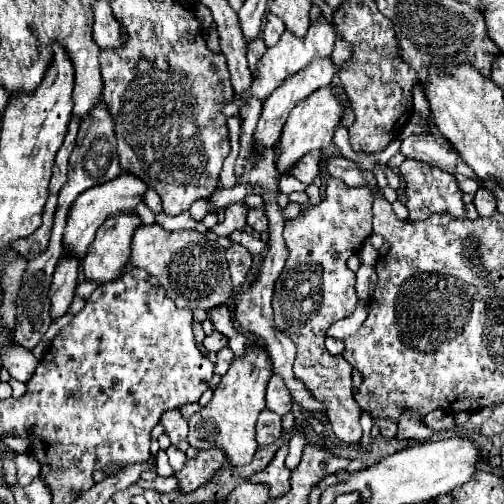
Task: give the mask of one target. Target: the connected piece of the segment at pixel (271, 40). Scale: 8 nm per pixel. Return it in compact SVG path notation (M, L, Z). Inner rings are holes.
M268 14L268 18L266 18L266 26L264 26L264 30L262 30L262 38L264 38L266 46L268 46L268 48L274 46L274 44L280 40L280 36L282 36L284 30L286 30L286 28L284 28L282 20L276 18L274 14Z

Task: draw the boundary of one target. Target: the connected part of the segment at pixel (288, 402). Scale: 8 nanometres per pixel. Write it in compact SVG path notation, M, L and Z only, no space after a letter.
M272 374L266 386L266 408L276 412L278 416L284 416L292 410L292 396L288 388L284 386L284 380L278 374Z

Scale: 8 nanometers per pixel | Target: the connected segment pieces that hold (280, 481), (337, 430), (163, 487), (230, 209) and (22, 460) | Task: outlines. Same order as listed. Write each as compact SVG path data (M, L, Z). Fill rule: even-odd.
M282 446L274 460L260 472L256 472L250 480L252 482L266 482L270 486L270 498L280 498L288 494L290 488L290 470L284 466L284 458L288 454L288 446Z
M330 178L326 184L326 196L318 206L308 206L302 210L302 214L290 222L286 222L284 228L284 240L288 246L288 258L286 266L280 274L280 278L274 284L274 298L272 298L272 308L274 308L274 322L276 328L288 334L292 342L296 344L296 378L312 392L312 396L320 398L326 406L326 416L332 424L334 434L348 444L358 444L362 438L362 428L360 428L360 406L354 402L352 396L352 366L342 356L330 356L328 350L324 348L324 338L328 328L340 320L346 318L354 312L356 308L356 274L346 266L346 260L354 256L364 240L372 234L372 202L374 194L368 186L354 186L348 188L342 180Z
M158 476L158 478L156 478L156 480L152 480L152 482L138 480L138 484L140 484L142 488L152 488L152 490L158 490L160 494L162 494L162 492L172 492L172 490L176 490L176 488L178 488L176 476L168 476L168 478Z
M234 202L234 204L228 204L224 208L224 220L220 224L216 224L216 230L218 230L218 236L228 236L230 232L234 230L244 230L246 226L246 216L248 216L248 208L244 202Z
M14 452L12 460L16 462L16 478L18 478L20 486L30 484L40 474L40 464L30 454L18 454L18 452Z

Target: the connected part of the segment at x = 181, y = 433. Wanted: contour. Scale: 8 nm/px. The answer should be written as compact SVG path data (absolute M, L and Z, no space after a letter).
M168 410L168 412L164 412L162 418L160 418L160 424L164 426L164 432L170 436L170 442L172 442L178 450L186 452L186 450L188 450L188 442L186 442L188 424L186 424L186 420L180 416L180 412L178 412L178 410Z

